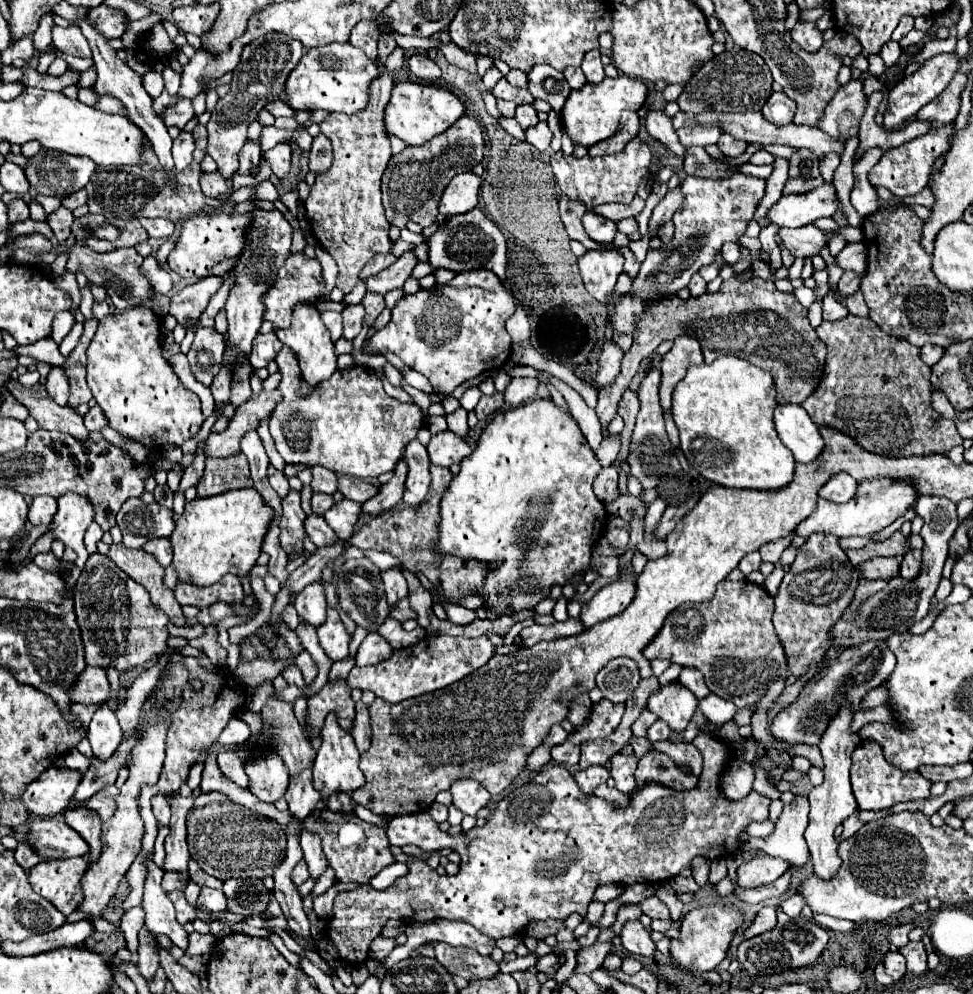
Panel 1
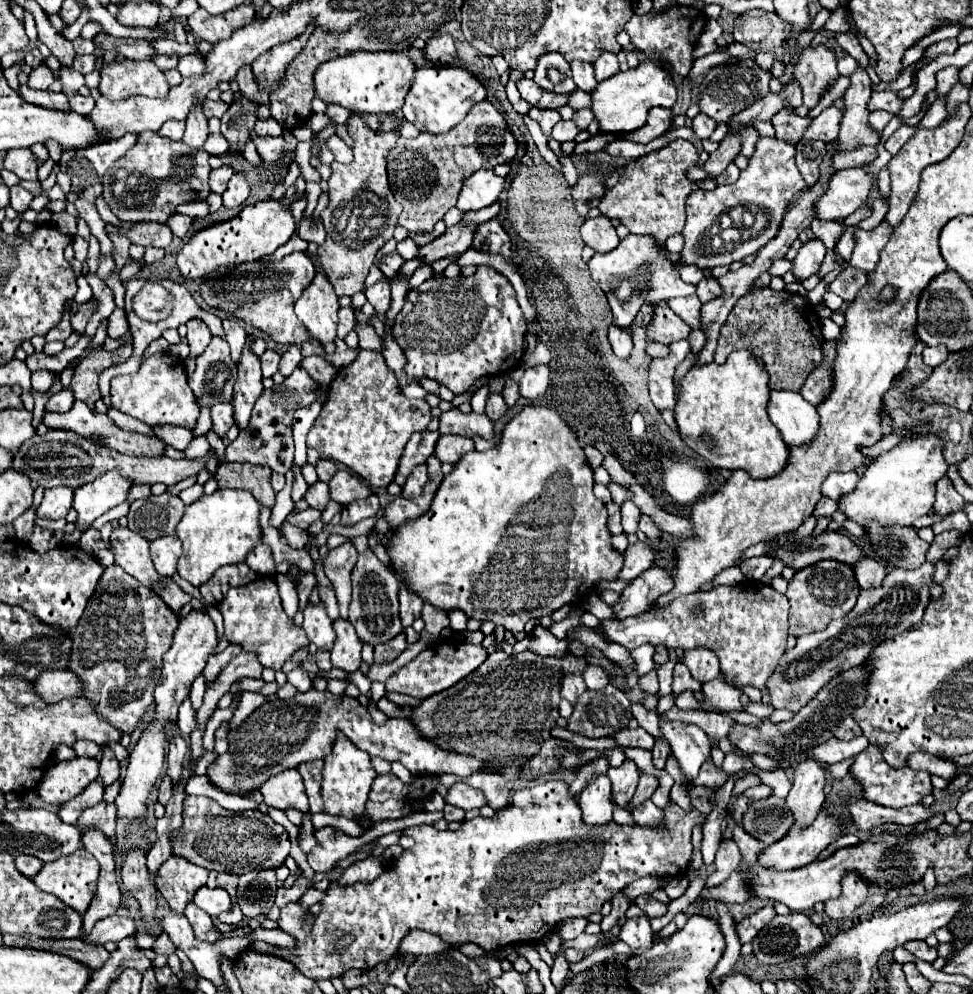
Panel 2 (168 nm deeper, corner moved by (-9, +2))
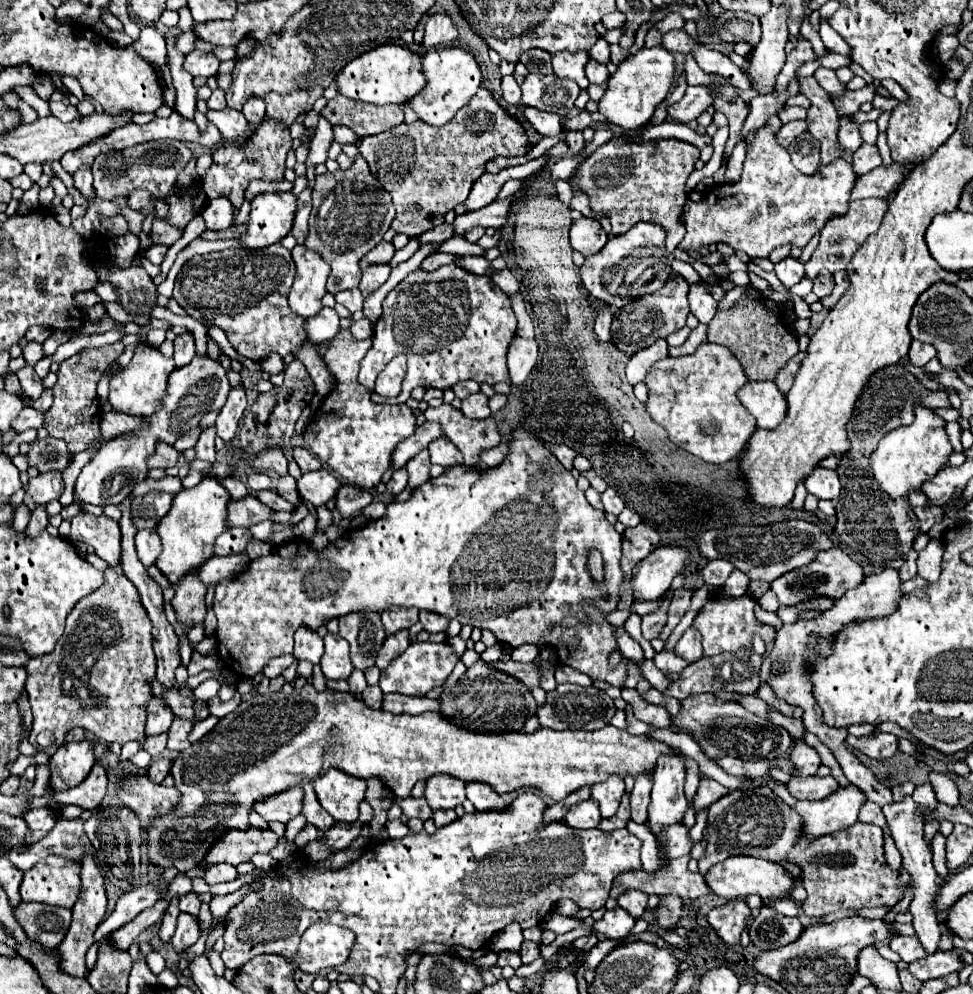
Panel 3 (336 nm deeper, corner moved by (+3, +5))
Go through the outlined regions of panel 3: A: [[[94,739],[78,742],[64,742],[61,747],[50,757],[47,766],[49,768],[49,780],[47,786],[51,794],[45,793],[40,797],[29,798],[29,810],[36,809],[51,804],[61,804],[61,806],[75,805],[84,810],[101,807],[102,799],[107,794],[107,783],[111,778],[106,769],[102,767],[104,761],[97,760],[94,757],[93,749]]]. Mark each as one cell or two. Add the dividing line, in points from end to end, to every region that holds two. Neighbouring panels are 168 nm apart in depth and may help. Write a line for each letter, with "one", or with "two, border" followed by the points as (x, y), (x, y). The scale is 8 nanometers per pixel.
A: two, border (97, 760), (93, 763), (89, 773), (77, 784), (66, 791), (55, 791), (52, 793)

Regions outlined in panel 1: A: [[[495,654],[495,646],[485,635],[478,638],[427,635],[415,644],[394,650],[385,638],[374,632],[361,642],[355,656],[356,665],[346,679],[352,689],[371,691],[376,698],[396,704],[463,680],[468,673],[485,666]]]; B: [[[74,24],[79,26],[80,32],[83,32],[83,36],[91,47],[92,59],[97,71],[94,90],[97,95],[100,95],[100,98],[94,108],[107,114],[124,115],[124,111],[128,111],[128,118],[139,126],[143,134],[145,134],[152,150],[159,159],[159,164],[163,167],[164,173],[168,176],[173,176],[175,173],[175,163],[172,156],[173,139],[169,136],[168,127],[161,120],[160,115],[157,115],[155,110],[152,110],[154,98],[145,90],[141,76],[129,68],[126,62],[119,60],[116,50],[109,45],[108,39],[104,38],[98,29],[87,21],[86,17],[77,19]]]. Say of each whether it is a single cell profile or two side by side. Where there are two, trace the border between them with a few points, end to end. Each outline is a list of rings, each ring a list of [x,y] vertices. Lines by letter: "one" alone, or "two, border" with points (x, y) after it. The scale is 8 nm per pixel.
A: two, border (394, 650), (388, 657), (376, 663), (356, 665)
B: two, border (100, 96), (107, 93), (115, 97), (126, 110)

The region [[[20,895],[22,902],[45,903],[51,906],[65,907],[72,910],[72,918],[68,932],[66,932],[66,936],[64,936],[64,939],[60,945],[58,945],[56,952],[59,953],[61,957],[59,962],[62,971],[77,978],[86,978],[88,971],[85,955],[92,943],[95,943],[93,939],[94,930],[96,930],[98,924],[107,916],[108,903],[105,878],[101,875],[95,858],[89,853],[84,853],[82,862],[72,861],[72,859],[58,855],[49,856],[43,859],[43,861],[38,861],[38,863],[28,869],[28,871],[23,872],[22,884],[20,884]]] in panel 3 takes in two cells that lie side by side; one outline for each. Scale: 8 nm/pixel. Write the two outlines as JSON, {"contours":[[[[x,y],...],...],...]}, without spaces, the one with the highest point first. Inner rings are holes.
{"contours":[[[[84,853],[81,862],[81,891],[79,897],[77,897],[76,904],[71,908],[72,918],[68,932],[66,932],[66,936],[64,936],[56,950],[61,957],[59,962],[62,971],[77,978],[86,978],[88,971],[85,955],[92,943],[95,943],[93,939],[94,930],[107,916],[107,903],[105,878],[101,875],[95,858],[89,853]]],[[[49,856],[23,872],[22,902],[38,902],[71,909],[81,891],[81,862]]]]}

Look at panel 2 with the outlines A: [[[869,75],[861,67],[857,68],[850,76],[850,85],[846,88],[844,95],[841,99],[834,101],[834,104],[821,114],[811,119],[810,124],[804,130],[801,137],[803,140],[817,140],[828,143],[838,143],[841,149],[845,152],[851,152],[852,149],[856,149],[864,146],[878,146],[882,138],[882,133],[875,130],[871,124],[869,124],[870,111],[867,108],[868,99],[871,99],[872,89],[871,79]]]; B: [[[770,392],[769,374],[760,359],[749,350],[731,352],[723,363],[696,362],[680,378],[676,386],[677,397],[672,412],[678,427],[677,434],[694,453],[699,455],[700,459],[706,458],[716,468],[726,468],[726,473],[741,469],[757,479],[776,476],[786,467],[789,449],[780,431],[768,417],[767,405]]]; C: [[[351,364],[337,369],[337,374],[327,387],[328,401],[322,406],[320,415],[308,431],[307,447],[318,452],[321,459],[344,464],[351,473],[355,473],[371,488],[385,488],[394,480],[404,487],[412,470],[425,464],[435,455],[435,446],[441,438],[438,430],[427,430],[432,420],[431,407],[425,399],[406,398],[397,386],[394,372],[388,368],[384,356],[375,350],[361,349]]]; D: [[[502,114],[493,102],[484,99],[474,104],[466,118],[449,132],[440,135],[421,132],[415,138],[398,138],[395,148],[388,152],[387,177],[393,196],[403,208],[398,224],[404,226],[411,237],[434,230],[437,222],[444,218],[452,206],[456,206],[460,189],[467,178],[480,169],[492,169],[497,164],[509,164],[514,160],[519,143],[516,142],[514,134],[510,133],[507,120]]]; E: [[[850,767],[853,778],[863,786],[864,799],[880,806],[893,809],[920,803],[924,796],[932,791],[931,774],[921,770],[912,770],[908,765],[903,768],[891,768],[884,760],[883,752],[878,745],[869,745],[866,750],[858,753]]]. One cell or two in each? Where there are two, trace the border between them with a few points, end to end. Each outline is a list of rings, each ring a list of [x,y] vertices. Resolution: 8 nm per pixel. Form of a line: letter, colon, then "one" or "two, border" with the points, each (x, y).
A: two, border (841, 99), (844, 109), (839, 122), (836, 142)
B: one
C: two, border (426, 429), (416, 431), (407, 440), (399, 459), (394, 479)
D: one
E: one

